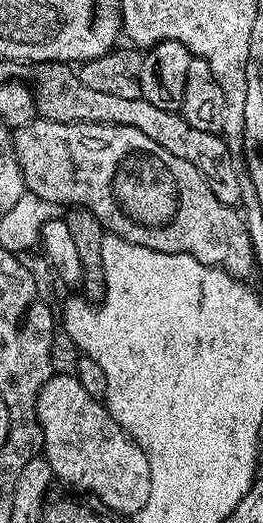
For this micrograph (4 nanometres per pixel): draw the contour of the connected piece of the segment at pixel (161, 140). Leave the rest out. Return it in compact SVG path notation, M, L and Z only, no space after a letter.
M41 61L33 64L31 84L36 94L36 109L39 116L46 121L58 123L106 123L134 127L142 131L142 135L154 139L158 147L166 147L170 155L178 155L178 159L186 159L206 179L210 191L222 199L222 203L236 207L240 205L240 178L236 173L234 154L228 150L228 143L223 136L210 131L198 131L198 127L190 127L179 112L162 111L162 107L154 107L154 103L146 103L143 97L138 99L122 99L106 91L93 91L82 83L79 72L71 64L62 61Z

